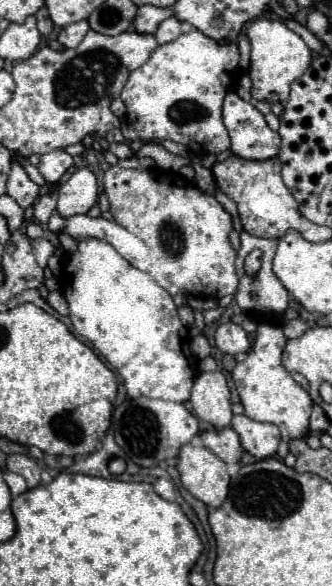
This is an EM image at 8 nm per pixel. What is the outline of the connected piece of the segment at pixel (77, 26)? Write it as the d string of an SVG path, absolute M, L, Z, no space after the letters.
M88 21L72 23L72 25L64 27L64 29L58 33L58 43L64 45L64 47L78 47L80 41L84 39L84 35L88 33L88 29L90 29Z

